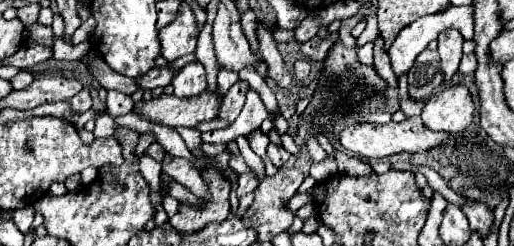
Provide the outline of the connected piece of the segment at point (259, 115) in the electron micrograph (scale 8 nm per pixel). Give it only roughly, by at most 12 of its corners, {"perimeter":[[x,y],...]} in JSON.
{"perimeter":[[248,87],[238,119],[222,131],[202,133],[204,143],[228,143],[268,119],[260,93]]}

